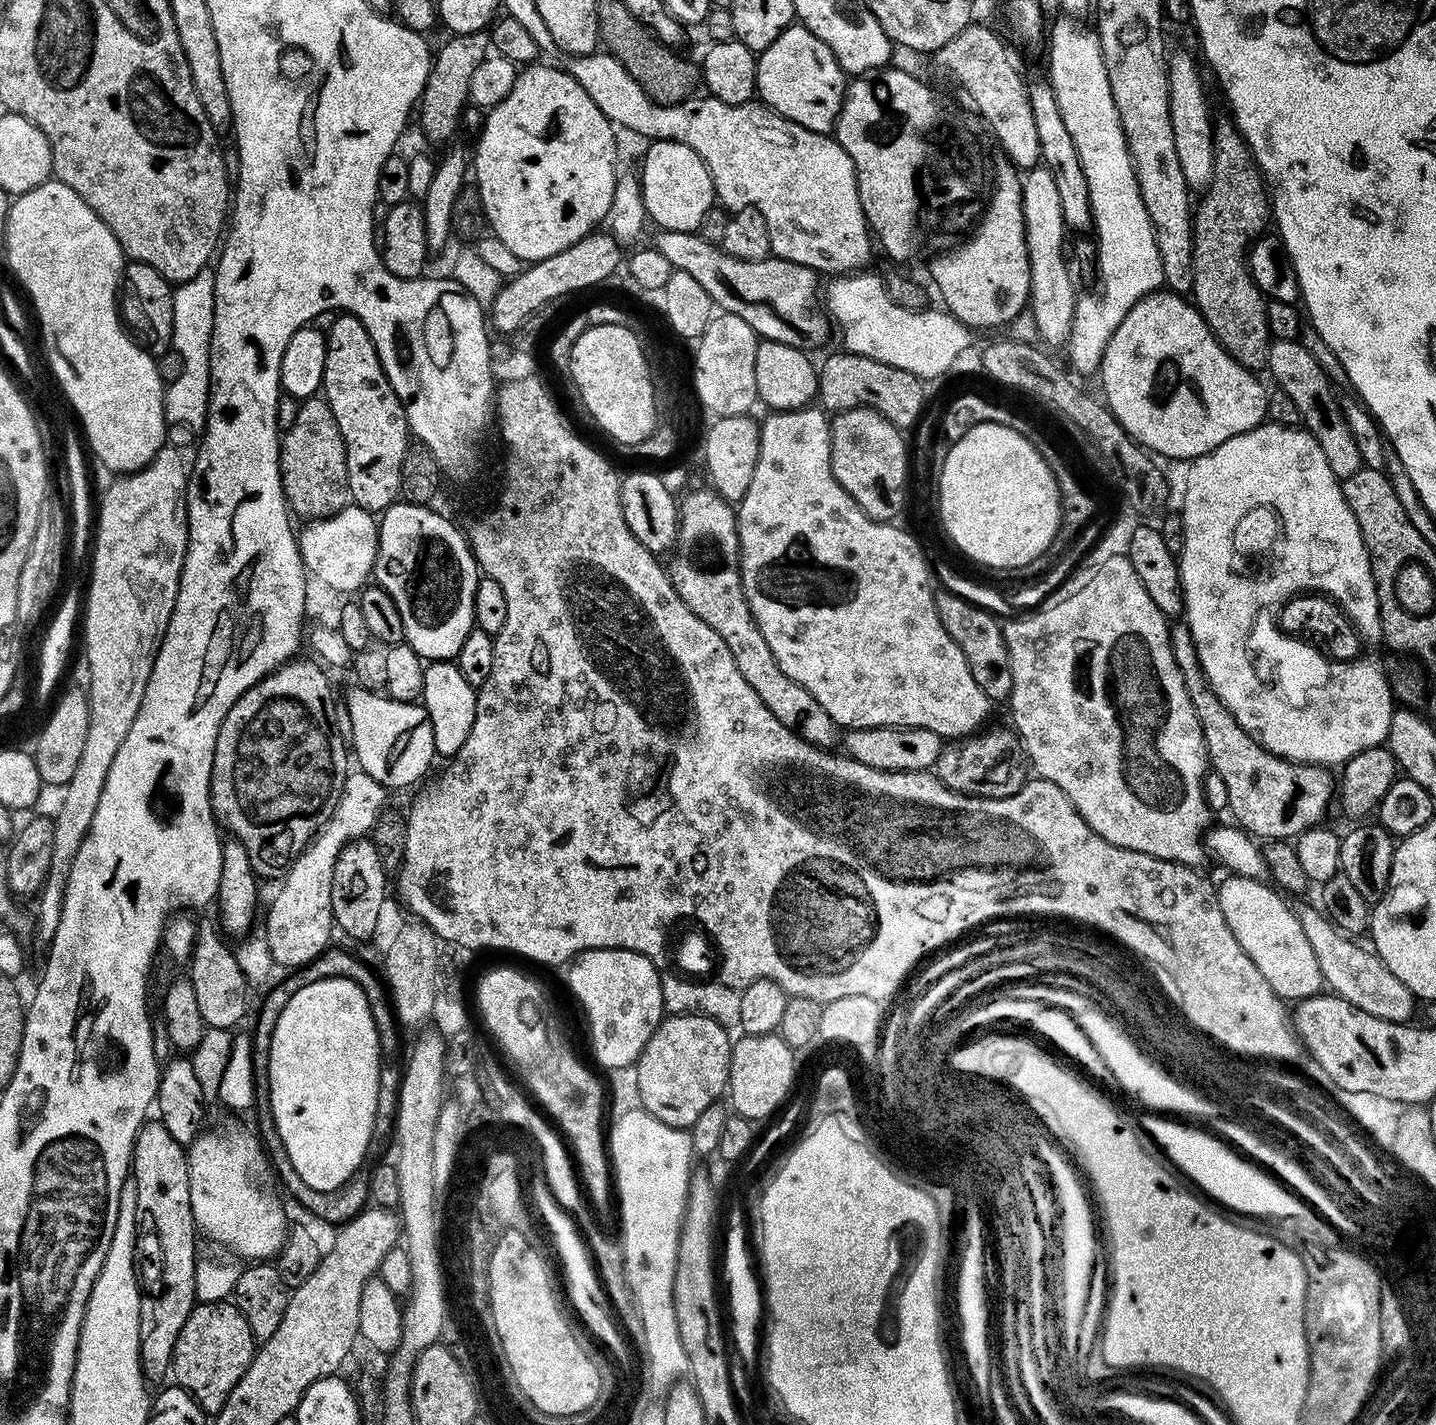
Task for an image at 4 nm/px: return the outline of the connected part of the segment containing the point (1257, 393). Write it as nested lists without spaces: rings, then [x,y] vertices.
[[[1157,290],[1148,296],[1144,296],[1135,306],[1126,314],[1126,318],[1122,318],[1122,322],[1118,326],[1118,330],[1114,330],[1114,334],[1110,338],[1110,342],[1104,351],[1104,357],[1100,363],[1098,373],[1098,381],[1104,387],[1103,399],[1106,401],[1106,407],[1114,414],[1114,418],[1119,424],[1126,429],[1128,435],[1140,445],[1141,448],[1149,453],[1155,454],[1157,457],[1169,456],[1172,460],[1184,460],[1183,462],[1191,462],[1197,456],[1204,456],[1208,452],[1213,452],[1218,446],[1222,446],[1222,442],[1226,442],[1230,438],[1234,438],[1238,434],[1246,434],[1250,430],[1254,430],[1257,426],[1265,423],[1268,415],[1268,395],[1269,389],[1264,389],[1260,385],[1260,380],[1255,371],[1251,368],[1243,368],[1239,362],[1235,360],[1230,353],[1224,349],[1218,337],[1212,333],[1212,328],[1204,320],[1204,315],[1195,303],[1188,304],[1183,295],[1177,294],[1171,290]]]

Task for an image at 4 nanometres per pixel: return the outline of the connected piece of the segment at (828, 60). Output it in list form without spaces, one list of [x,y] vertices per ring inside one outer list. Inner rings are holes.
[[[793,22],[778,34],[778,38],[774,38],[774,42],[770,42],[765,52],[759,53],[755,91],[767,107],[786,119],[811,132],[828,134],[835,129],[836,115],[844,104],[846,73],[822,38],[815,36],[803,24]]]

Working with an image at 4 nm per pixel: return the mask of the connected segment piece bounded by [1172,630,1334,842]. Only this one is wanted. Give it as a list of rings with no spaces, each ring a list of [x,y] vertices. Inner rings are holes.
[[[1187,630],[1181,631],[1181,636],[1173,635],[1172,649],[1204,731],[1208,763],[1224,783],[1232,820],[1264,842],[1291,841],[1308,828],[1317,827],[1328,807],[1334,804],[1334,776],[1328,773],[1331,771],[1318,764],[1296,764],[1284,756],[1276,756],[1240,726],[1232,717],[1232,711],[1208,685],[1196,657],[1194,638]]]

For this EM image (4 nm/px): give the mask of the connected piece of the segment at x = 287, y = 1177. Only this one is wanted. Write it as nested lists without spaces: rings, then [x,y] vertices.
[[[261,1110],[256,1116],[256,1128],[260,1147],[264,1149],[264,1155],[267,1163],[270,1165],[273,1173],[280,1175],[280,1180],[284,1183],[284,1188],[309,1212],[312,1216],[317,1216],[320,1220],[325,1220],[328,1224],[339,1226],[349,1224],[359,1212],[369,1207],[369,1188],[371,1186],[371,1176],[373,1169],[368,1166],[362,1166],[351,1176],[341,1188],[336,1188],[332,1192],[314,1192],[308,1189],[306,1182],[300,1180],[300,1175],[292,1169],[292,1164],[288,1161],[286,1150],[282,1146],[279,1134],[276,1133],[276,1127],[272,1121],[272,1114],[267,1110]]]

